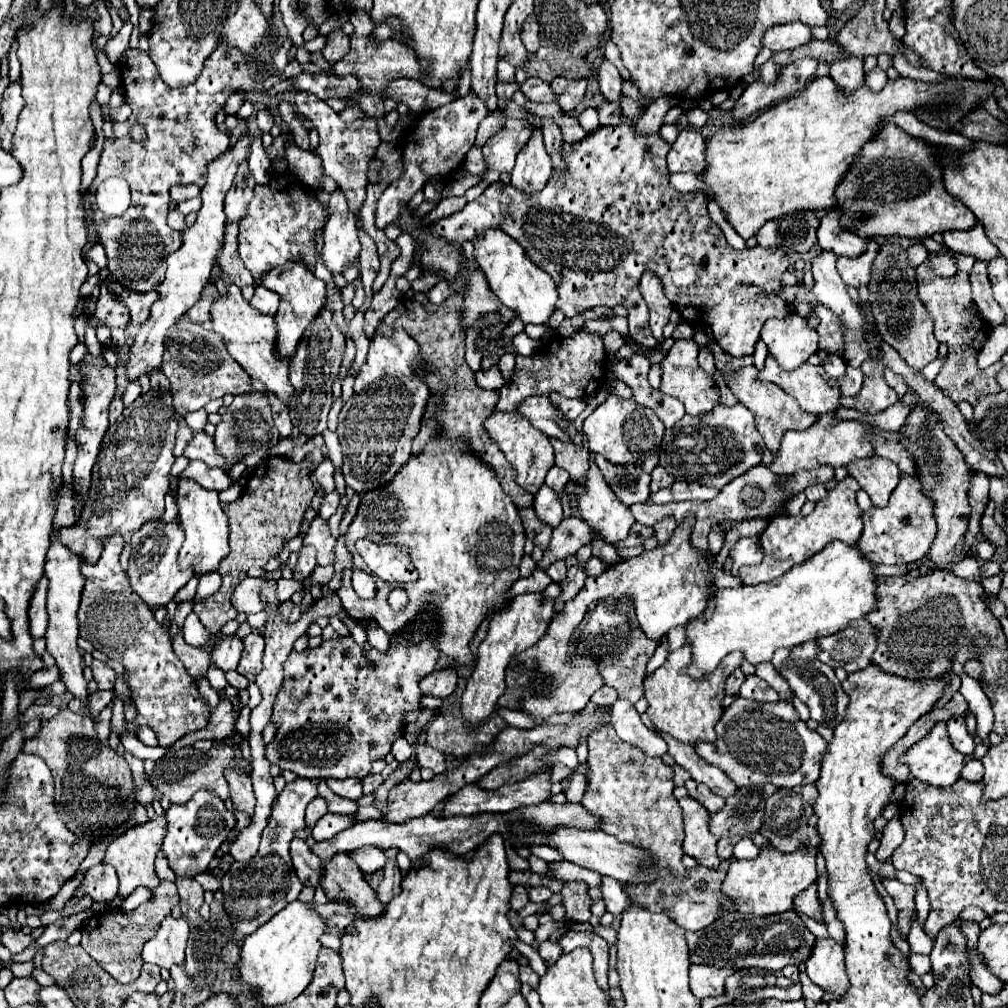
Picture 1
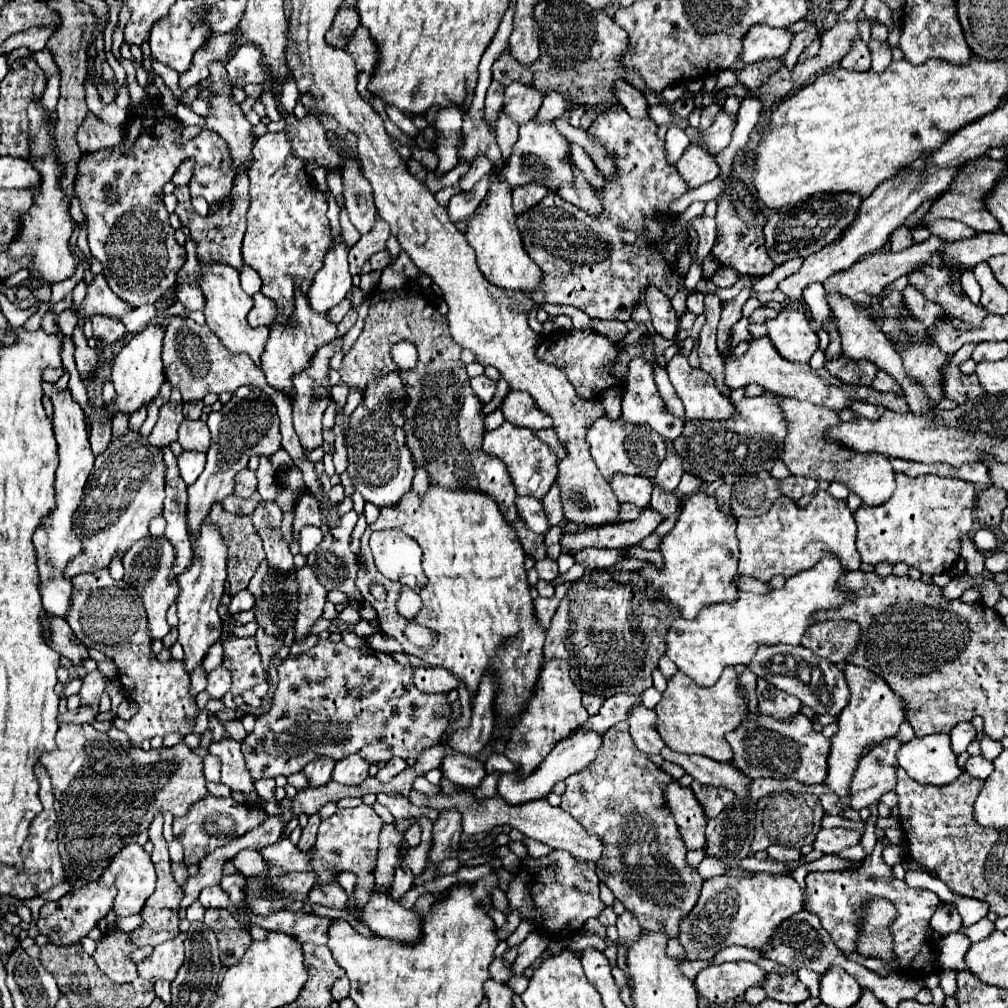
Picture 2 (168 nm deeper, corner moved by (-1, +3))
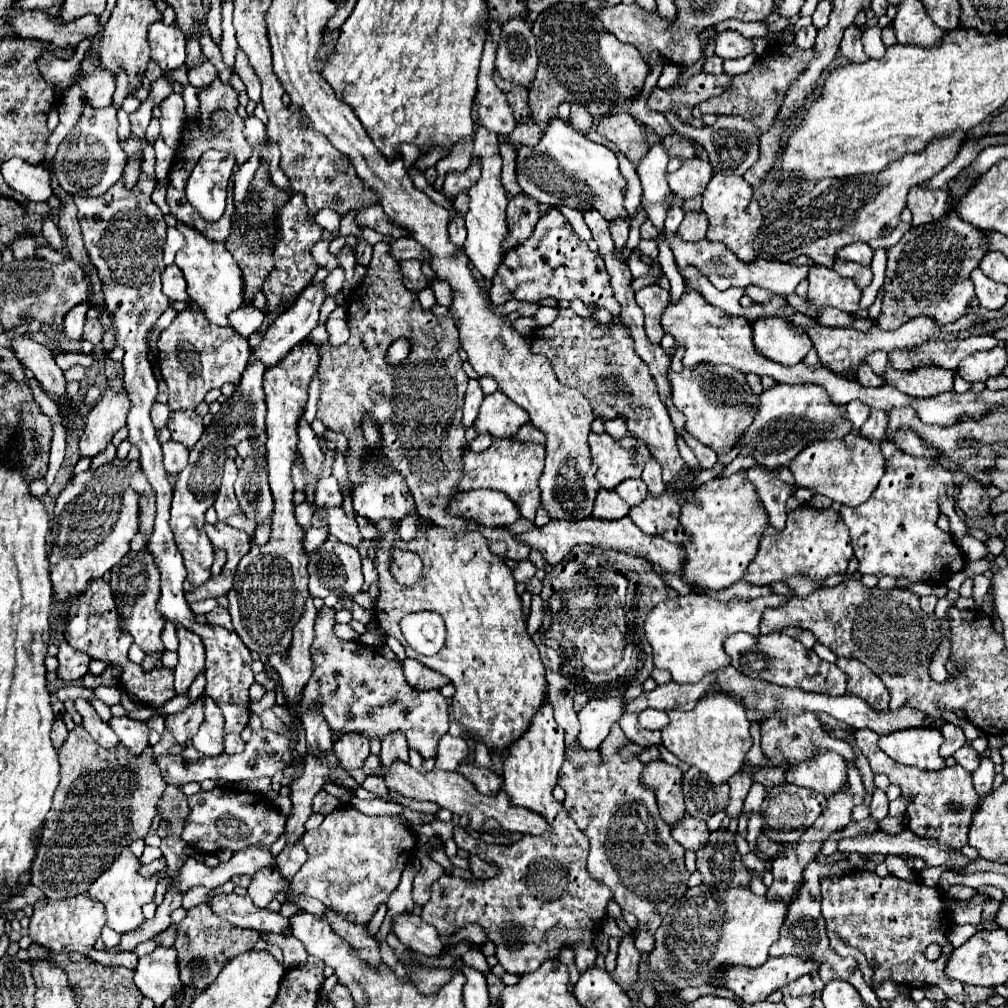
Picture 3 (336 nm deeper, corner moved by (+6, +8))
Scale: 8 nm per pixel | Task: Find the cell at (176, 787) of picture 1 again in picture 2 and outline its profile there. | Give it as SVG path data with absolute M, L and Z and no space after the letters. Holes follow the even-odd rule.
M64 724L56 734L58 750L44 754L42 764L52 780L54 810L56 810L56 832L58 832L58 850L62 856L66 880L72 882L72 888L80 888L86 882L98 880L114 854L124 846L134 844L138 834L148 830L144 828L144 814L152 818L156 812L172 812L174 816L184 816L188 808L200 798L208 796L206 778L202 772L202 758L196 756L186 744L174 748L158 748L144 752L134 748L128 742L110 740L108 734L94 730L90 724Z

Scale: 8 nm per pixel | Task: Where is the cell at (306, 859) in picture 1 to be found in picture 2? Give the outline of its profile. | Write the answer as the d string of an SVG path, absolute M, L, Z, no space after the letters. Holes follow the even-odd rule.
M340 884L314 886L310 892L310 902L328 908L348 908L348 896Z

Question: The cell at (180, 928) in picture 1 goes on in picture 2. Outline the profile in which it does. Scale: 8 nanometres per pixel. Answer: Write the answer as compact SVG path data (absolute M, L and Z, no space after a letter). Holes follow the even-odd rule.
M180 932L174 940L156 946L154 952L138 964L138 976L144 980L172 982L184 962L184 938L186 934Z

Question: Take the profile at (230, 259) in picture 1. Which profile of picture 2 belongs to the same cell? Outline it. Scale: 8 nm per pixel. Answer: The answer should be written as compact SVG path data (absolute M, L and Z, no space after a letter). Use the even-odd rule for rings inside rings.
M240 168L240 174L236 176L236 190L232 196L232 204L228 204L228 210L222 210L220 214L214 216L200 216L190 202L190 192L188 188L174 188L174 196L178 198L178 206L176 206L176 216L182 220L182 224L186 224L190 228L190 236L198 242L198 258L202 262L226 262L238 270L242 270L242 254L240 254L240 246L242 246L242 238L244 238L244 230L246 230L246 212L248 212L248 174L246 168Z

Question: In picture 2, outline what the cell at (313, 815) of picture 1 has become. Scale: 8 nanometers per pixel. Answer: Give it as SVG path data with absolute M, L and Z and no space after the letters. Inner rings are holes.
M318 814L310 816L310 820L308 820L308 824L304 826L304 830L302 830L302 836L300 836L298 844L296 844L296 846L298 846L300 850L308 852L308 850L310 850L310 846L314 846L314 840L316 840L316 830L318 830L318 824L320 824L320 816L318 816Z

